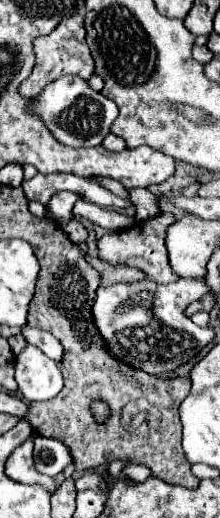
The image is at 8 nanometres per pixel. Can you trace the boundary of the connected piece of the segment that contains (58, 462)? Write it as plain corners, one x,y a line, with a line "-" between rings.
42,435
34,439
34,467
38,473
54,479
70,463
72,463
70,449
62,441

